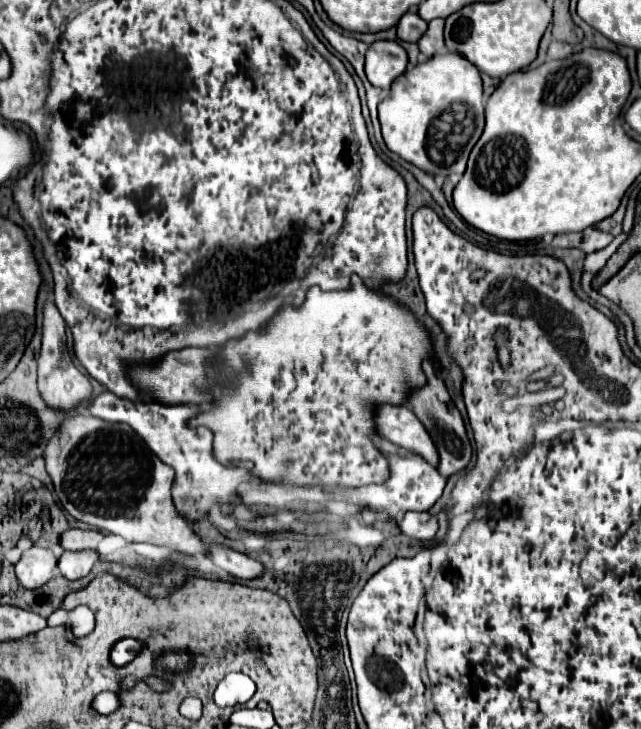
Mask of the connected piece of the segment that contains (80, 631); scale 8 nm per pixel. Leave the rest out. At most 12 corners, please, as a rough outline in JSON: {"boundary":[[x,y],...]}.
{"boundary":[[88,606],[56,610],[48,626],[66,626],[74,636],[94,630],[94,614]]}

